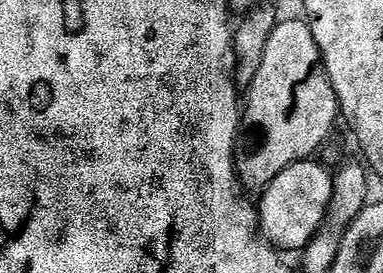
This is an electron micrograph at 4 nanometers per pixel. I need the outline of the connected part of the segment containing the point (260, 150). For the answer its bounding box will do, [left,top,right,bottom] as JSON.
[239,19,340,190]

